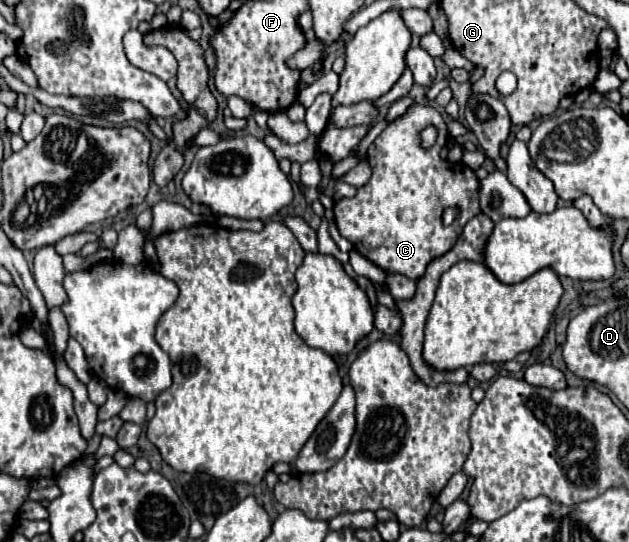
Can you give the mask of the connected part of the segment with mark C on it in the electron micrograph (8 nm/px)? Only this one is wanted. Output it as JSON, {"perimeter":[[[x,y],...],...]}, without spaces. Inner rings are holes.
{"perimeter":[[[413,104],[369,146],[367,160],[373,170],[369,184],[359,188],[357,196],[335,202],[335,224],[341,236],[385,272],[399,272],[417,280],[435,256],[445,254],[455,244],[467,220],[479,214],[479,178],[463,162],[453,164],[439,156],[447,140],[441,114],[433,106]],[[429,124],[439,130],[439,136],[431,150],[423,150],[419,132]],[[447,206],[461,206],[461,214],[451,226],[441,224],[441,212]]]}

